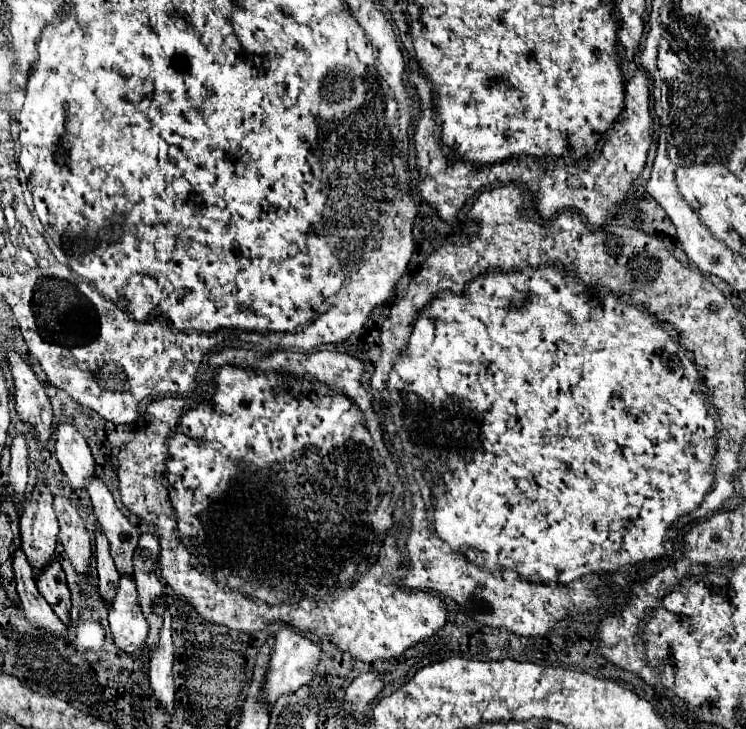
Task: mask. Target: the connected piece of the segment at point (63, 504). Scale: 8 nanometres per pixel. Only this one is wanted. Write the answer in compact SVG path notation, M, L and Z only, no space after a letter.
M56 497L54 511L56 511L58 525L60 525L58 541L62 543L66 557L70 559L70 563L78 575L88 575L92 545L90 545L88 531L84 527L84 521L78 515L76 505L70 499Z

